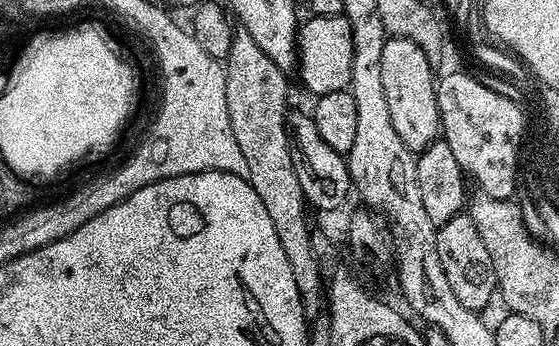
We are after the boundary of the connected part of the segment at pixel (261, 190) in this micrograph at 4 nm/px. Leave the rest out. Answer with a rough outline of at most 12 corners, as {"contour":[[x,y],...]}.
{"contour":[[234,33],[228,118],[307,317],[323,261],[286,112],[287,73]]}

